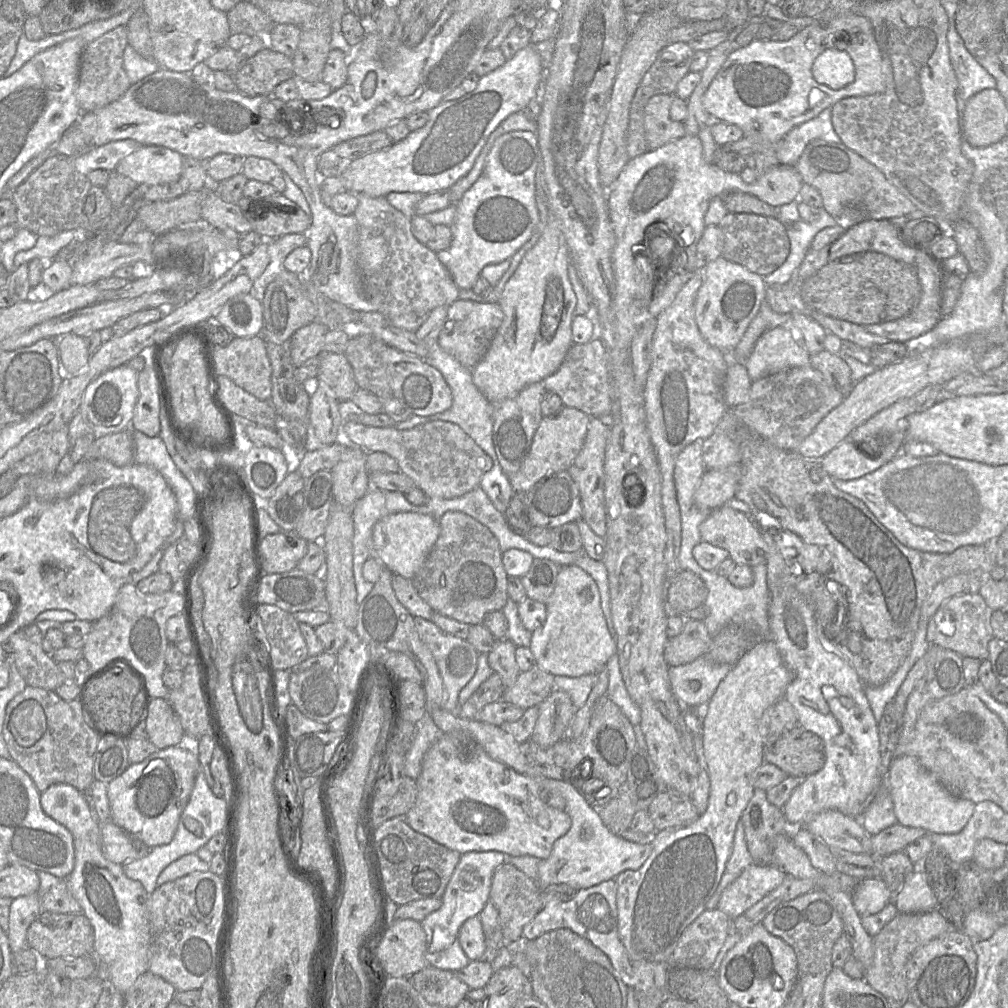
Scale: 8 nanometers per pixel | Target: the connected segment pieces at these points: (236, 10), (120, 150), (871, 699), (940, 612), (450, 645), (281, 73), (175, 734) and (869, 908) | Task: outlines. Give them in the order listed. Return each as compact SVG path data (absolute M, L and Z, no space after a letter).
M241 1L227 12L229 30L232 34L256 36L264 31L270 31L274 25L271 19L254 4Z
M131 139L116 140L94 148L84 155L73 158L71 162L75 169L85 176L90 171L96 169L111 172L115 170L121 159L141 146L142 144Z
M903 661L899 668L883 684L878 686L864 686L865 696L877 724L879 724L882 718L885 706L895 697L911 668L909 667L909 661Z
M978 593L958 594L945 601L930 618L926 638L931 646L944 647L958 652L962 657L980 661L988 659L988 643L993 637L989 625L991 609Z
M415 616L414 622L421 640L432 652L442 677L444 685L443 708L450 712L457 712L459 708L459 693L475 675L480 653L467 641L467 639L461 639L446 633L432 620Z
M264 47L233 76L236 90L249 96L271 96L275 87L294 76L292 58Z
M161 697L151 698L146 729L149 740L159 750L178 745L184 735L179 716L169 701Z
M881 878L859 880L852 893L852 901L860 916L880 912L892 899L892 894Z

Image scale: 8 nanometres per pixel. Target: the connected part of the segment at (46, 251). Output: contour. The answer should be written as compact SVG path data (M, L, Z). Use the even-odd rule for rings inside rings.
M76 228L58 233L55 236L39 236L33 248L21 251L14 258L15 268L22 264L28 264L38 258L49 262L55 258L58 252L71 241L84 241L95 233L89 233L86 229Z

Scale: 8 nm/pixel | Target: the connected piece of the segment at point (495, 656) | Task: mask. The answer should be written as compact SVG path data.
M508 639L497 640L488 654L488 663L494 673L500 675L505 689L512 687L520 670L515 659L516 646Z

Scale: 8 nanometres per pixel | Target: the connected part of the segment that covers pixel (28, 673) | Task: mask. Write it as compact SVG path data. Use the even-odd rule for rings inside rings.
M35 624L13 633L8 641L14 652L17 670L28 686L55 691L66 682L51 655L42 648L43 636Z

